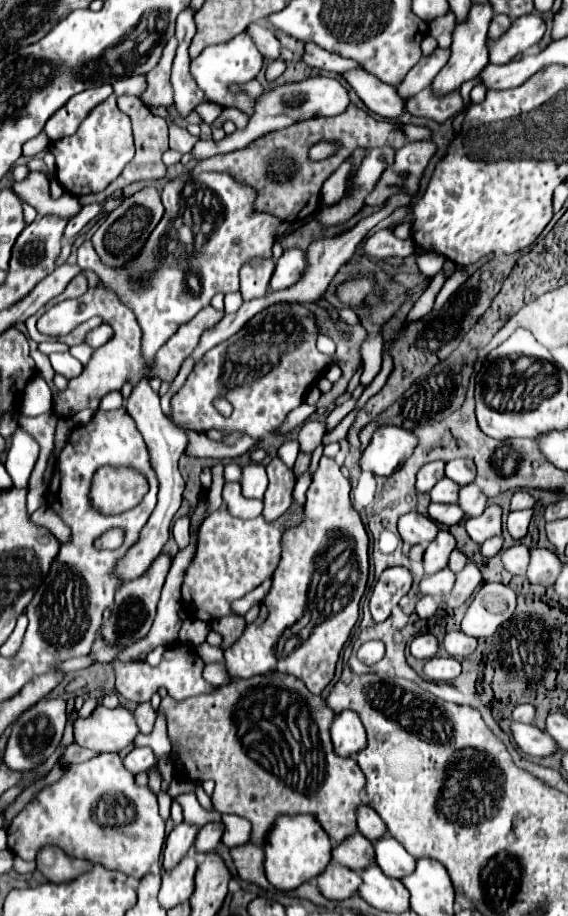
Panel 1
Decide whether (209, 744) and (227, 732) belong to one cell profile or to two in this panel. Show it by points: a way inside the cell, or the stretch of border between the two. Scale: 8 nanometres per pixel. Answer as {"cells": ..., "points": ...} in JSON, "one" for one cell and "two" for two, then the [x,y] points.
{"cells":"one","points":[[216,738]]}

